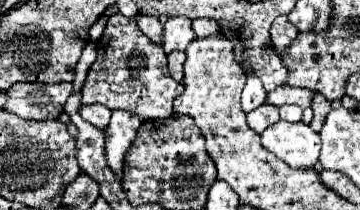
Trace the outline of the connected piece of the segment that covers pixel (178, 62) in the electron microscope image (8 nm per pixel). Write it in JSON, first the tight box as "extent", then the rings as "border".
{"extent":[168,51,186,81],"border":[[[184,51],[168,53],[168,69],[170,69],[170,75],[176,81],[182,81],[182,77],[184,77],[184,61],[186,61],[186,53]]]}

